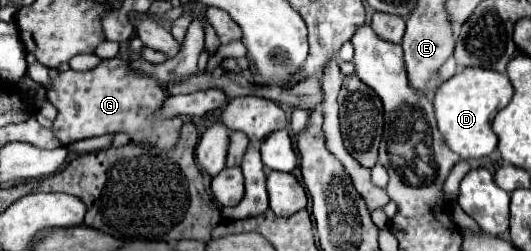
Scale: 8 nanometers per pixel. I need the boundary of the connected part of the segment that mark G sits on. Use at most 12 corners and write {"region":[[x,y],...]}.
{"region":[[123,58],[59,70],[53,134],[127,132],[173,146],[181,118],[151,124],[167,94]]}

